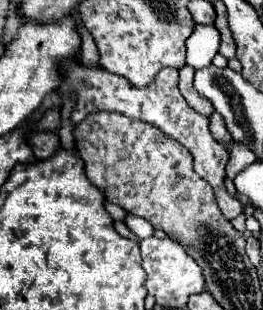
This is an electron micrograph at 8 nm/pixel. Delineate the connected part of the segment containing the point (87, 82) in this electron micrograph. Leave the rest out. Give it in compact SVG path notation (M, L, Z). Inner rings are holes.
M69 60L69 62L63 62L63 80L57 92L75 96L75 108L71 114L73 124L79 124L91 112L107 110L107 112L119 112L119 114L125 114L129 118L137 118L143 122L151 122L157 128L161 128L167 136L179 140L191 152L195 160L195 172L213 186L217 204L223 216L227 220L233 220L243 212L243 204L235 200L225 188L225 166L229 160L229 148L211 136L209 118L195 112L185 102L185 98L181 96L177 88L177 82L179 82L179 72L175 68L163 68L149 86L135 88L127 78L119 74L111 74L103 68L87 68L79 64L77 60Z

